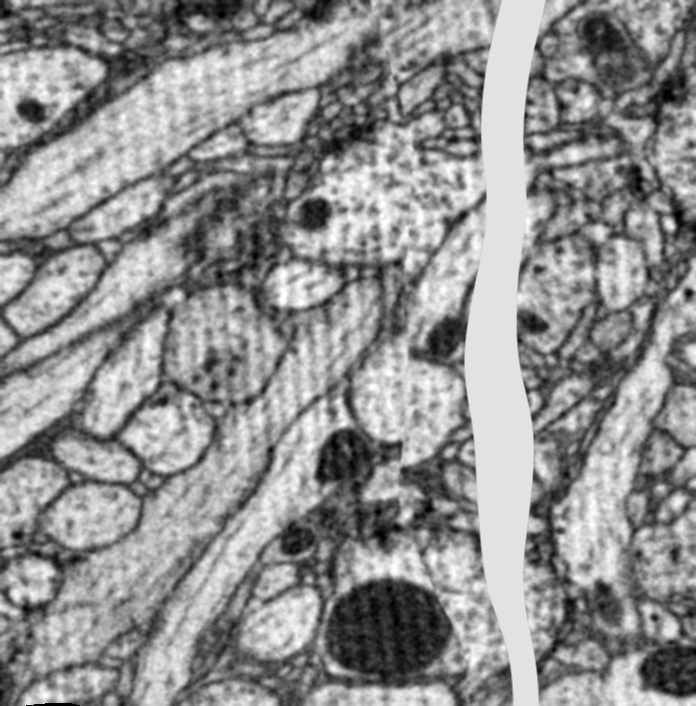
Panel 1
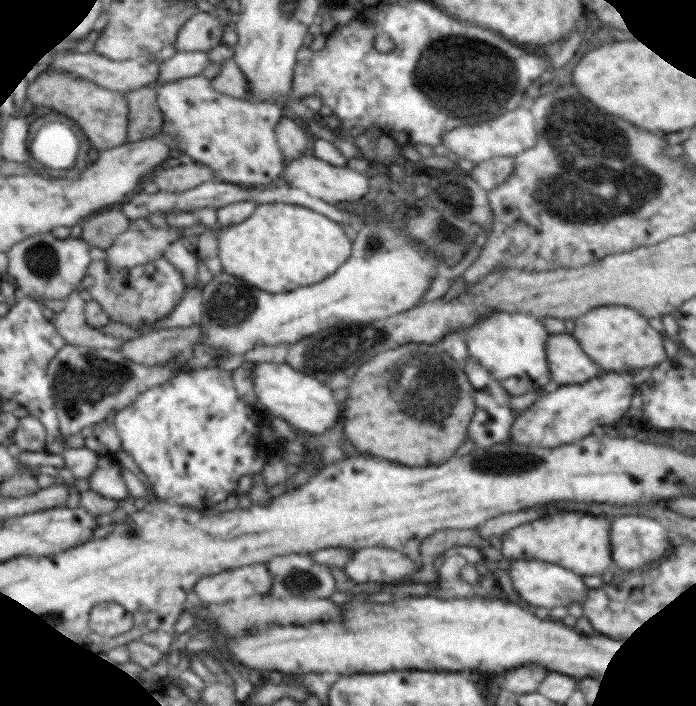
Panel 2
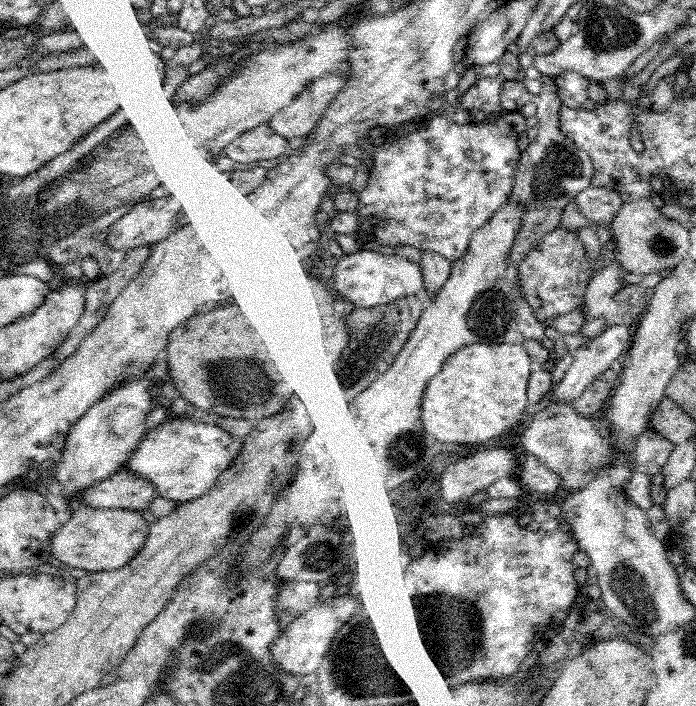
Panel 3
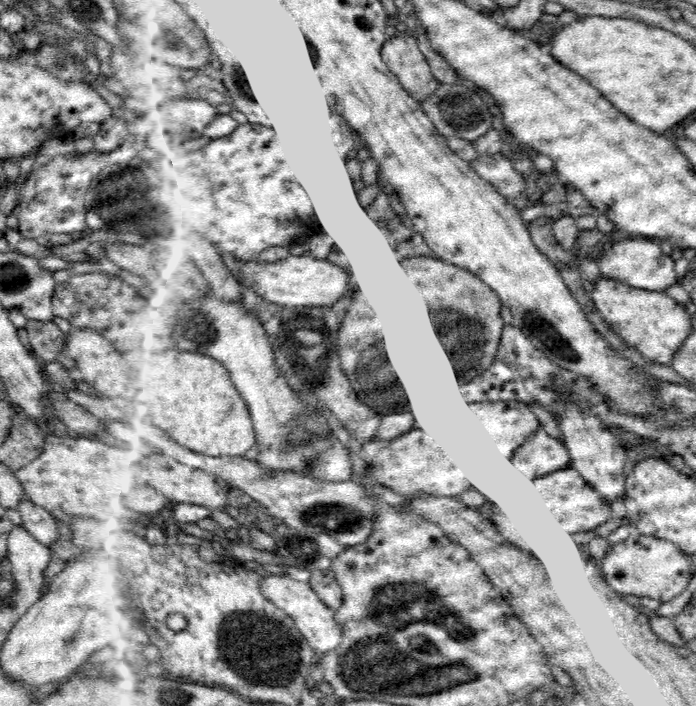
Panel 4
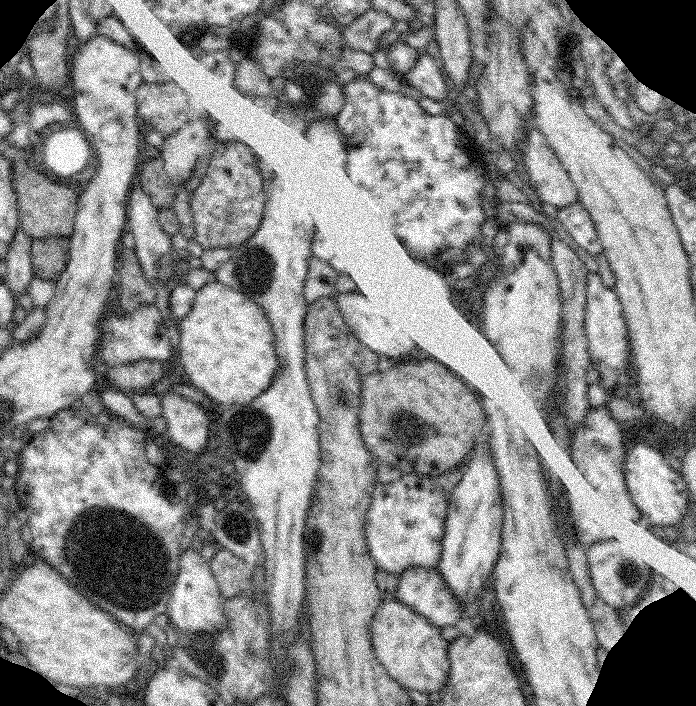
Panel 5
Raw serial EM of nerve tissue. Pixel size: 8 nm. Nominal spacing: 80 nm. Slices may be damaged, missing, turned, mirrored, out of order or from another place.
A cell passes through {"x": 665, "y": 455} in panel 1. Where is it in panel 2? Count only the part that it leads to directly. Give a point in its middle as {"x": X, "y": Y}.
{"x": 145, "y": 120}

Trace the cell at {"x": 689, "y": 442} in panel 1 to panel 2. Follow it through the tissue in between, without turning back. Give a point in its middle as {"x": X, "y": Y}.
{"x": 103, "y": 114}

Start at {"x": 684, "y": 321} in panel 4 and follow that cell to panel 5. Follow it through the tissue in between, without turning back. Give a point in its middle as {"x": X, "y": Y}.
{"x": 597, "y": 454}

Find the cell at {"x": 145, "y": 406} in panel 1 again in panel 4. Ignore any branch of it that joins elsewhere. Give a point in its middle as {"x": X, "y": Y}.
{"x": 444, "y": 460}

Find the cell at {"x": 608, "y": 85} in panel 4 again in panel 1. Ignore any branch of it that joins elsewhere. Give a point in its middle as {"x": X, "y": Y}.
{"x": 6, "y": 102}

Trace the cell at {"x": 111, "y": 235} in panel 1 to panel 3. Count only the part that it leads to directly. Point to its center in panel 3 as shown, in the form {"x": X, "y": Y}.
{"x": 149, "y": 221}

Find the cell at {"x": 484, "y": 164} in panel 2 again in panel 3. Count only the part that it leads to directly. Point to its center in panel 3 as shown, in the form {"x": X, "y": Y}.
{"x": 293, "y": 599}

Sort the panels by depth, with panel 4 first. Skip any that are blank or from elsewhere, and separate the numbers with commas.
4, 2, 3, 5, 1

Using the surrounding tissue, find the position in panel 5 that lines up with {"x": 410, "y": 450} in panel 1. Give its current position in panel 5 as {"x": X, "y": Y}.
{"x": 214, "y": 376}

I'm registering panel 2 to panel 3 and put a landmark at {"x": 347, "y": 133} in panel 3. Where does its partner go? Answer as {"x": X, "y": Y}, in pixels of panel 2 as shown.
{"x": 235, "y": 534}

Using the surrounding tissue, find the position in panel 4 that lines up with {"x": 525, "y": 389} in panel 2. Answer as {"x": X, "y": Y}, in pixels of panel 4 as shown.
{"x": 529, "y": 407}

